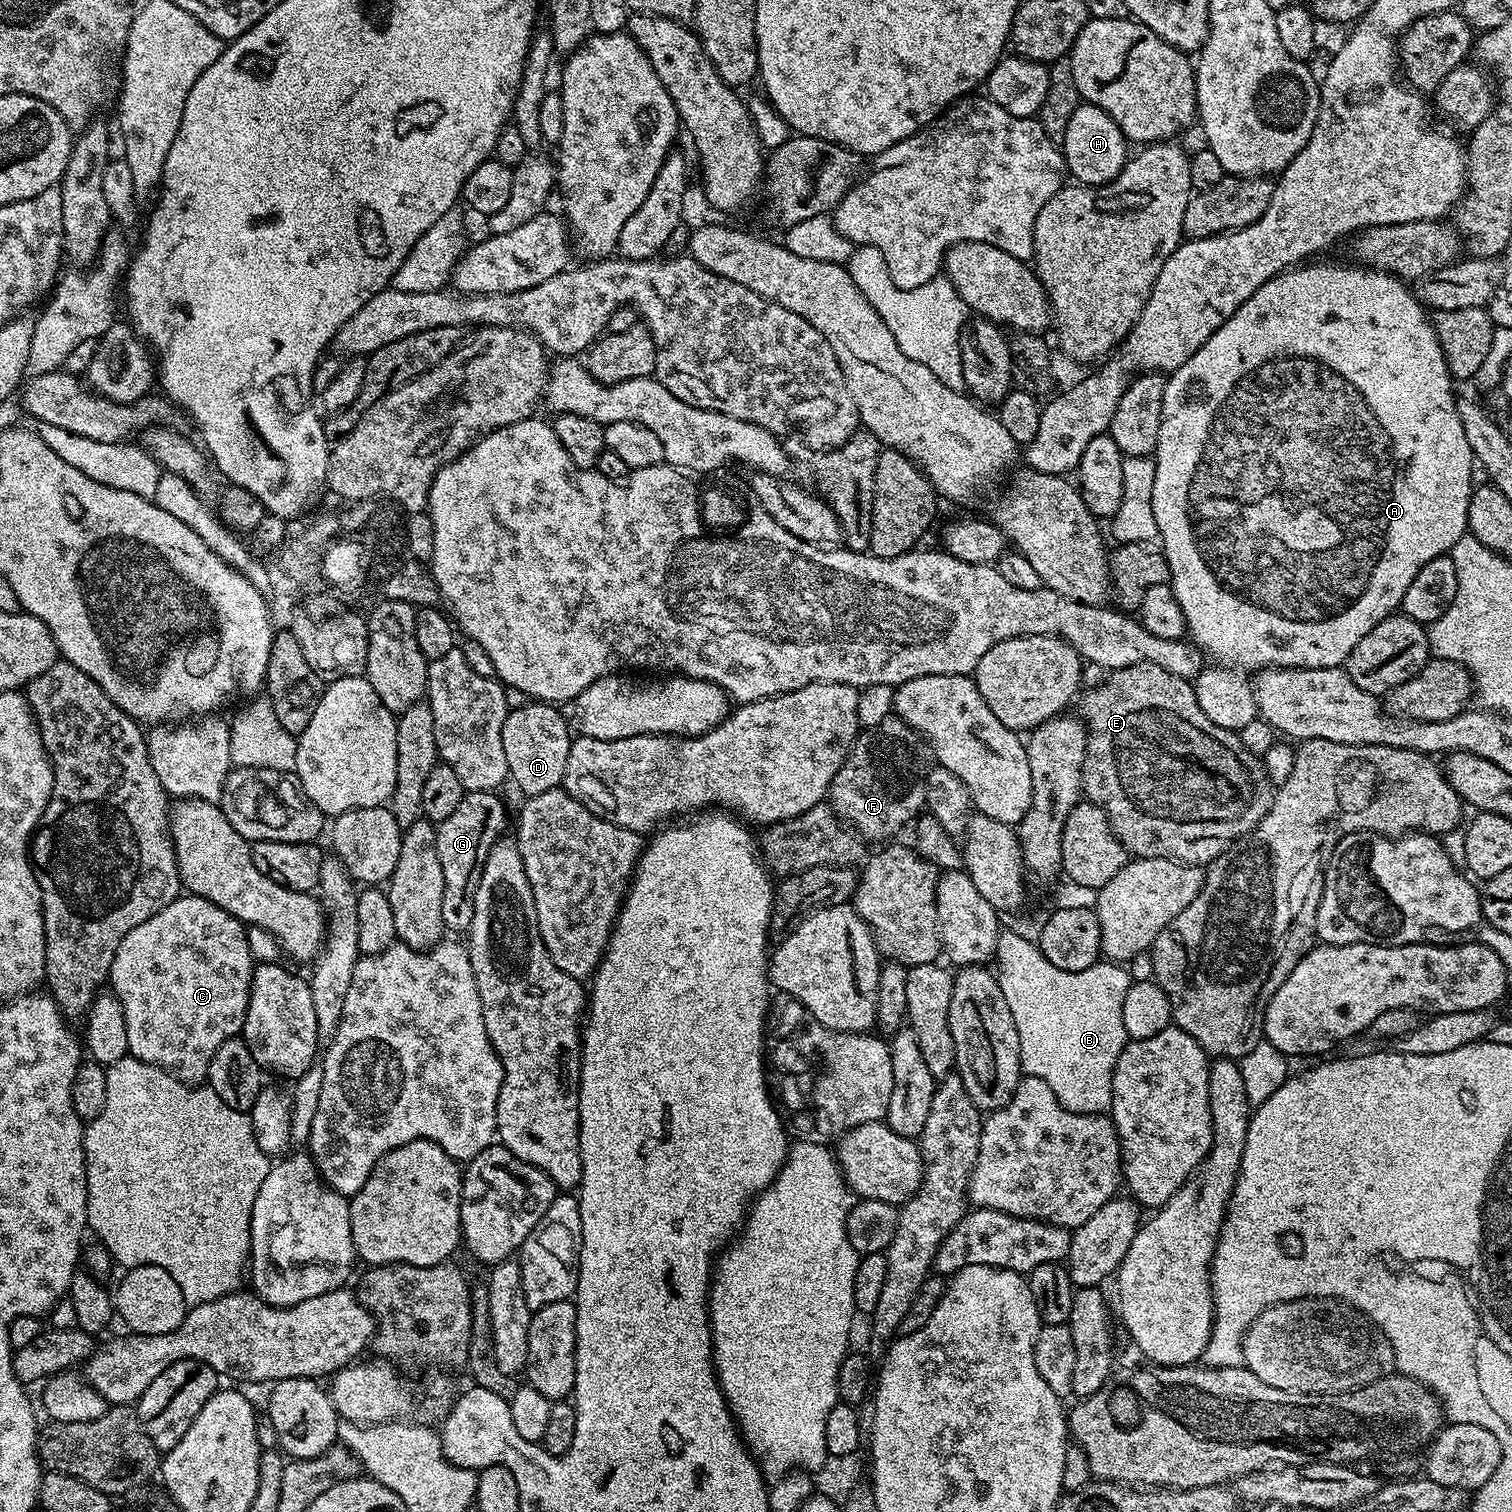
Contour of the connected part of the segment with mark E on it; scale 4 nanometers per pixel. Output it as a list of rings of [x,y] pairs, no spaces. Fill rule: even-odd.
[[[1135,664],[1129,668],[1118,668],[1105,676],[1108,677],[1097,688],[1090,689],[1088,693],[1085,691],[1078,700],[1081,712],[1079,715],[1088,729],[1088,756],[1084,759],[1083,795],[1108,815],[1113,834],[1120,839],[1124,849],[1133,857],[1166,858],[1176,860],[1180,864],[1197,866],[1211,864],[1233,842],[1253,832],[1258,822],[1262,822],[1262,818],[1270,810],[1274,797],[1274,785],[1272,779],[1268,777],[1268,769],[1257,756],[1250,754],[1250,750],[1246,750],[1246,746],[1242,746],[1239,731],[1223,728],[1210,722],[1210,718],[1206,718],[1202,706],[1198,706],[1193,681],[1178,678],[1178,674],[1170,674],[1170,670],[1162,670],[1162,666],[1153,664]]]

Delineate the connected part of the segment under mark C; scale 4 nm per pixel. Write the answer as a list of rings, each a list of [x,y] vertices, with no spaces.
[[[181,894],[170,906],[146,918],[142,926],[134,926],[122,938],[108,971],[107,983],[125,1016],[127,1055],[147,1064],[157,1064],[189,1086],[200,1086],[207,1081],[208,1063],[218,1046],[237,1039],[243,1030],[254,967],[245,931],[245,925],[226,910],[214,906],[214,902]]]

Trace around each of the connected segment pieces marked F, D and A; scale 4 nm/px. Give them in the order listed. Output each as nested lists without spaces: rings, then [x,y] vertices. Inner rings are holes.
[[[895,714],[888,716],[876,728],[866,728],[861,731],[860,735],[856,737],[856,741],[852,744],[850,754],[846,758],[846,762],[838,770],[838,774],[834,778],[834,782],[828,787],[828,794],[826,797],[827,803],[830,805],[833,812],[840,817],[843,823],[847,824],[857,836],[863,838],[865,841],[884,840],[880,842],[888,842],[893,839],[895,832],[900,832],[916,815],[919,814],[920,808],[925,807],[924,795],[926,794],[926,778],[928,777],[928,769],[930,767],[930,749],[920,733],[916,732],[909,724],[904,722],[901,716]]]
[[[520,702],[511,709],[502,722],[502,750],[506,750],[506,766],[511,783],[516,783],[524,791],[525,797],[537,796],[546,790],[554,790],[564,783],[566,774],[566,758],[570,758],[570,746],[574,739],[568,727],[565,713],[559,707],[547,702]]]
[[[1316,262],[1293,266],[1281,272],[1273,280],[1263,284],[1253,296],[1246,298],[1246,302],[1242,302],[1239,310],[1217,332],[1210,334],[1207,342],[1177,372],[1167,377],[1162,398],[1162,426],[1158,434],[1158,446],[1154,453],[1156,473],[1154,474],[1152,505],[1154,506],[1154,522],[1158,522],[1160,531],[1159,543],[1162,545],[1162,551],[1168,563],[1168,578],[1174,590],[1174,598],[1188,624],[1187,635],[1191,643],[1207,653],[1211,659],[1213,656],[1218,663],[1225,664],[1228,668],[1241,668],[1244,672],[1250,671],[1249,673],[1269,666],[1277,668],[1341,667],[1354,650],[1354,646],[1361,643],[1362,638],[1366,637],[1374,626],[1378,626],[1383,619],[1400,608],[1406,590],[1410,590],[1410,582],[1414,582],[1414,574],[1418,574],[1418,570],[1422,570],[1426,562],[1451,553],[1454,545],[1468,532],[1468,497],[1474,487],[1474,481],[1472,481],[1474,457],[1470,450],[1470,442],[1466,442],[1466,430],[1462,430],[1462,422],[1458,418],[1457,393],[1454,388],[1452,392],[1454,381],[1449,373],[1448,363],[1444,357],[1440,339],[1436,337],[1436,330],[1430,316],[1428,320],[1429,313],[1425,305],[1420,303],[1419,296],[1405,281],[1398,276],[1393,276],[1390,272],[1378,272],[1374,268],[1363,266],[1347,268],[1344,264],[1312,263]]]

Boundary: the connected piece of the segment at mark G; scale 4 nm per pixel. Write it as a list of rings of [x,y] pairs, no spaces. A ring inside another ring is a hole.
[[[495,791],[465,792],[462,802],[454,806],[450,818],[436,824],[438,862],[442,862],[442,878],[446,886],[442,890],[442,922],[449,933],[467,933],[474,918],[474,894],[478,894],[478,882],[490,850],[505,835],[508,812]]]

